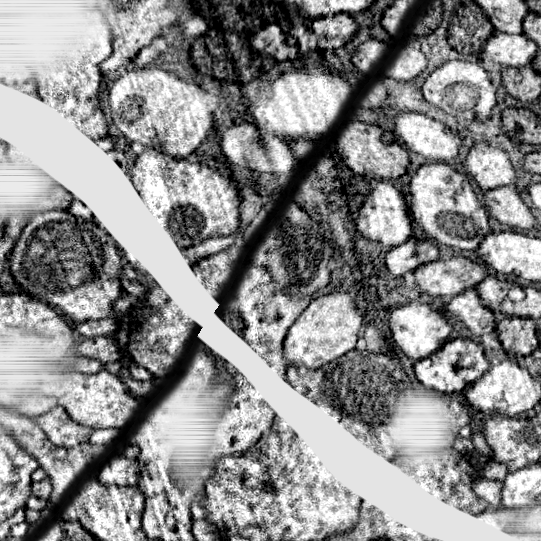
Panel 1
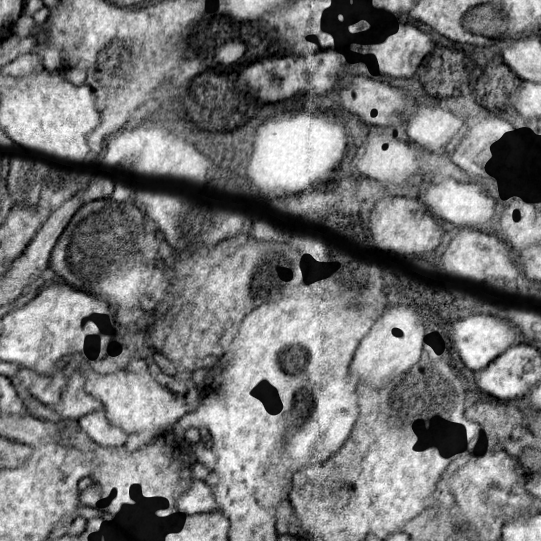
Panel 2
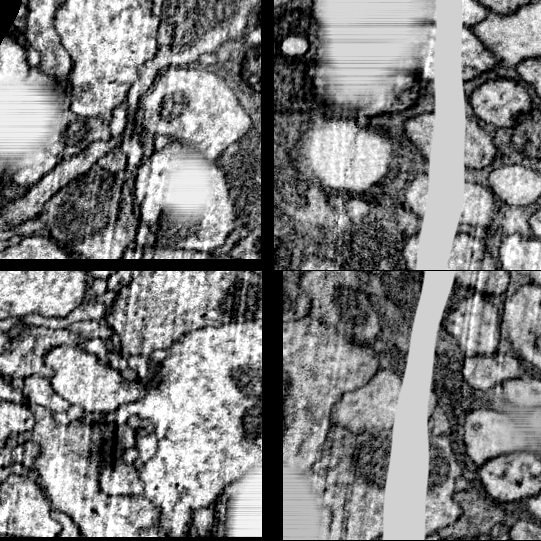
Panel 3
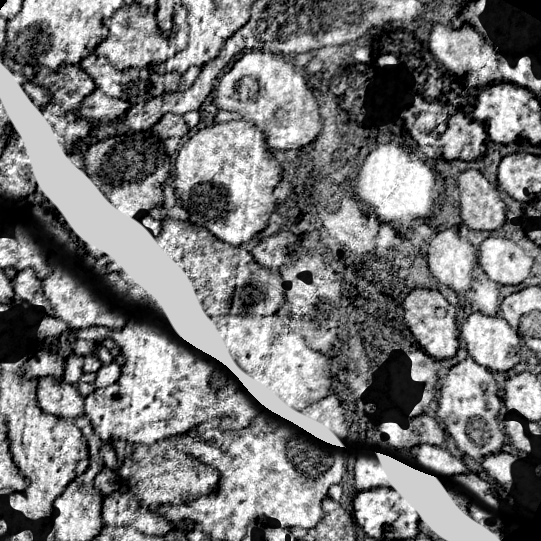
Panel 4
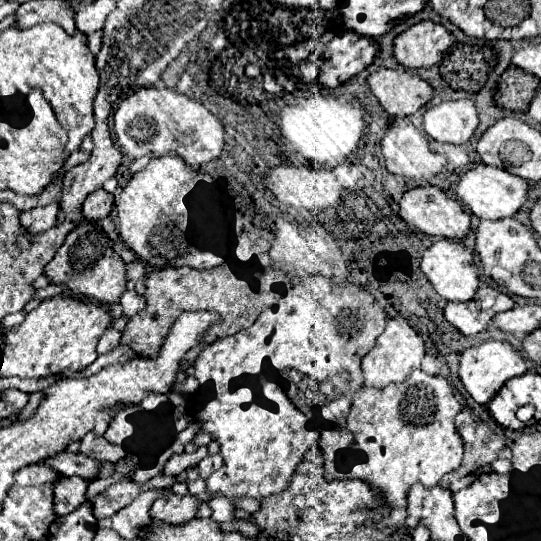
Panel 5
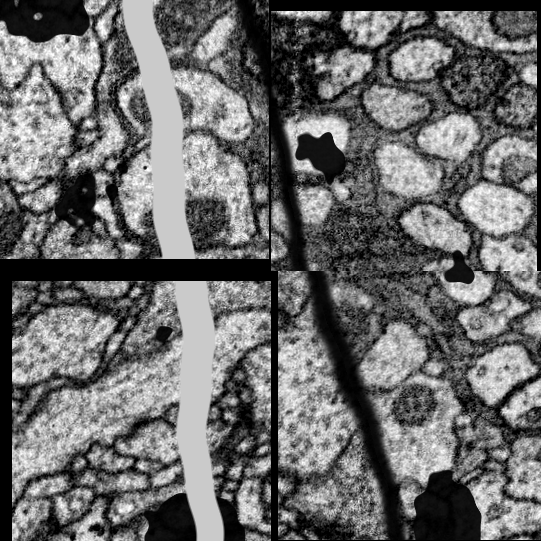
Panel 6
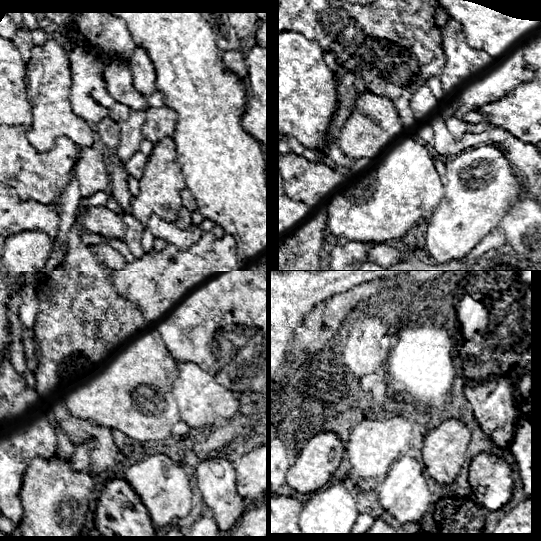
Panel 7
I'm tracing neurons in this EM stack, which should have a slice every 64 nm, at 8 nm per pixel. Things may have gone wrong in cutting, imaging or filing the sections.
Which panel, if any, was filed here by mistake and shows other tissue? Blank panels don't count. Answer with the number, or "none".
none

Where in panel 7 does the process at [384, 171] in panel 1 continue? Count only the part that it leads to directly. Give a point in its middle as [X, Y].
[317, 463]

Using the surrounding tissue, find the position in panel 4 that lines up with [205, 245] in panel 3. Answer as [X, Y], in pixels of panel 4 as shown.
[233, 238]

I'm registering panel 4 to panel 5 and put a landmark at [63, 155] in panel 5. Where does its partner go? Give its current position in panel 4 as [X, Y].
[171, 63]

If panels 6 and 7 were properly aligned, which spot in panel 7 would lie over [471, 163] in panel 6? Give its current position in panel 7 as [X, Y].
[380, 501]

